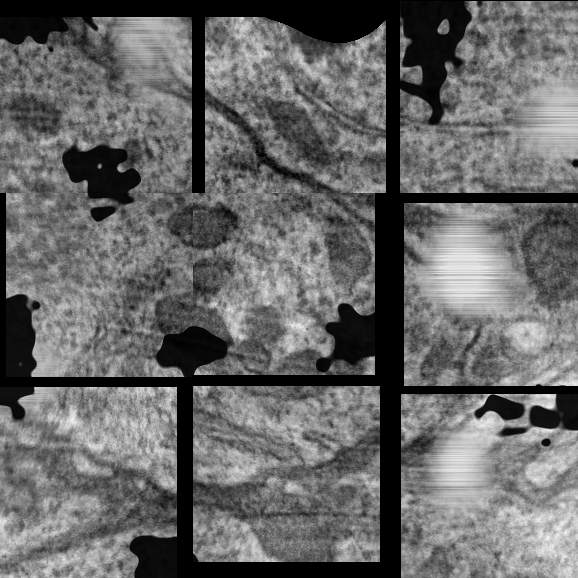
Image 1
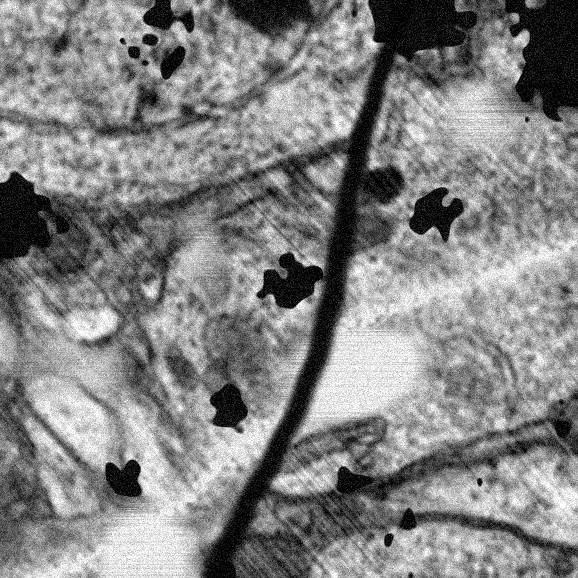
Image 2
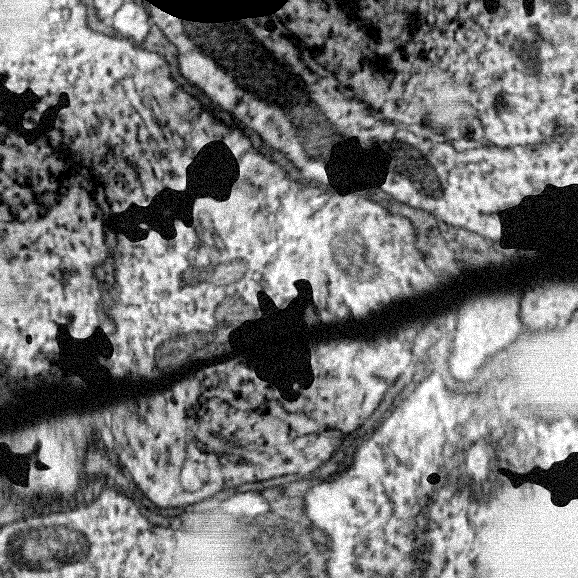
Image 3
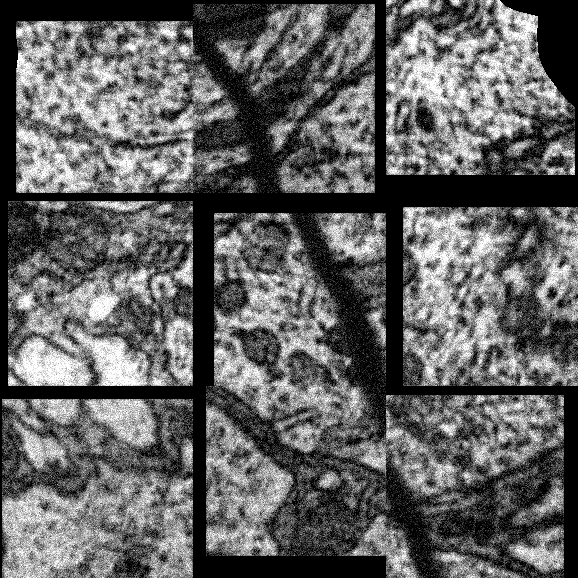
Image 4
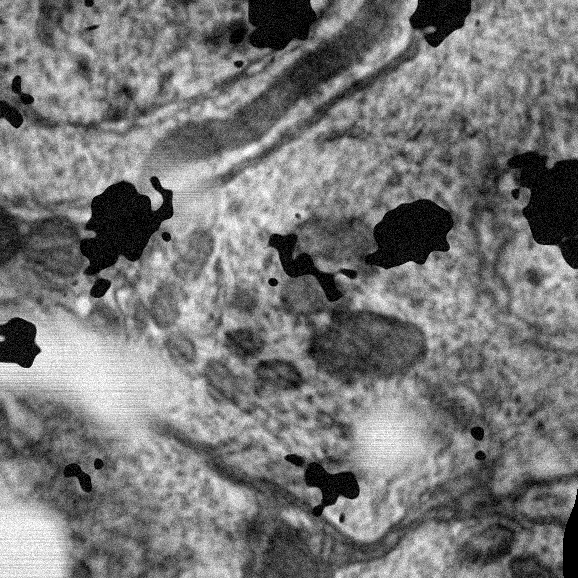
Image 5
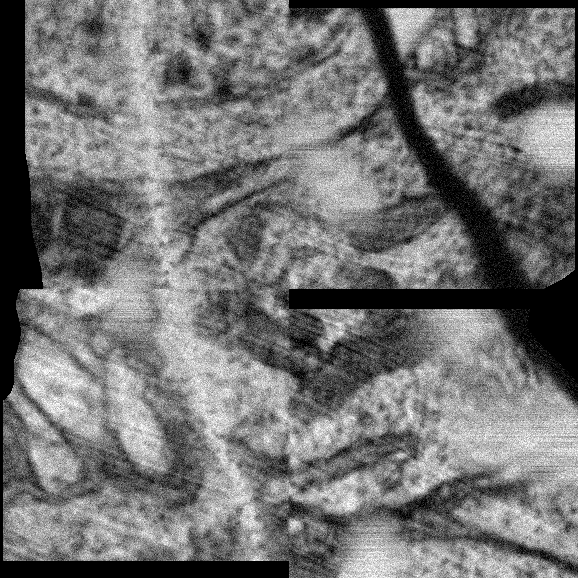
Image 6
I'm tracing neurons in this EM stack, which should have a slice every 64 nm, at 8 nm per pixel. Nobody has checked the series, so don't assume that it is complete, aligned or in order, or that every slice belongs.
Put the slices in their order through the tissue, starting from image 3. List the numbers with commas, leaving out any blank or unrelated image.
3, 5, 4, 1, 6, 2

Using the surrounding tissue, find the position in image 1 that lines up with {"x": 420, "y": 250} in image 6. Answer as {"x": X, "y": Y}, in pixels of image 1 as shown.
{"x": 182, "y": 256}

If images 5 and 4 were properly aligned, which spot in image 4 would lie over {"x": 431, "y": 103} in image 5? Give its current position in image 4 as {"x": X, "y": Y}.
{"x": 409, "y": 96}

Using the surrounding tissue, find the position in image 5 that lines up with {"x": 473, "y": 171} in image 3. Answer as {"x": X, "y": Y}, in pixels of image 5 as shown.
{"x": 109, "y": 160}

